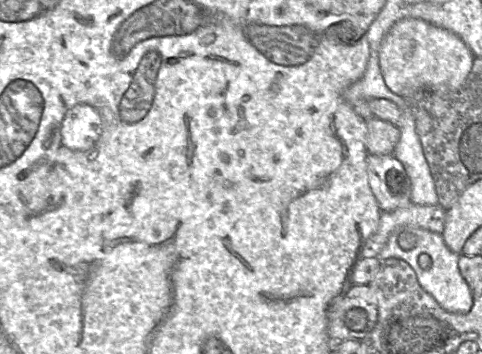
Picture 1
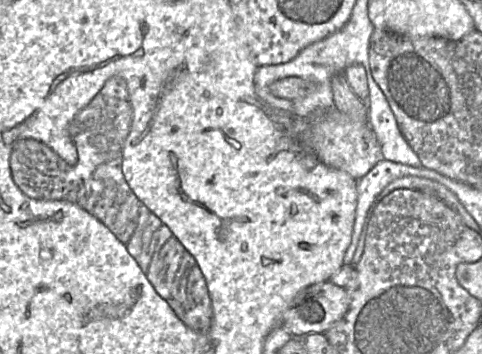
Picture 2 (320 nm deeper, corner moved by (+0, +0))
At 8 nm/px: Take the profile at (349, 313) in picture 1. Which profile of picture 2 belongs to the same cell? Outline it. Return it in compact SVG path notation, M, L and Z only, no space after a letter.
M326 281L301 290L286 310L282 325L294 337L325 333L349 308L344 287Z

